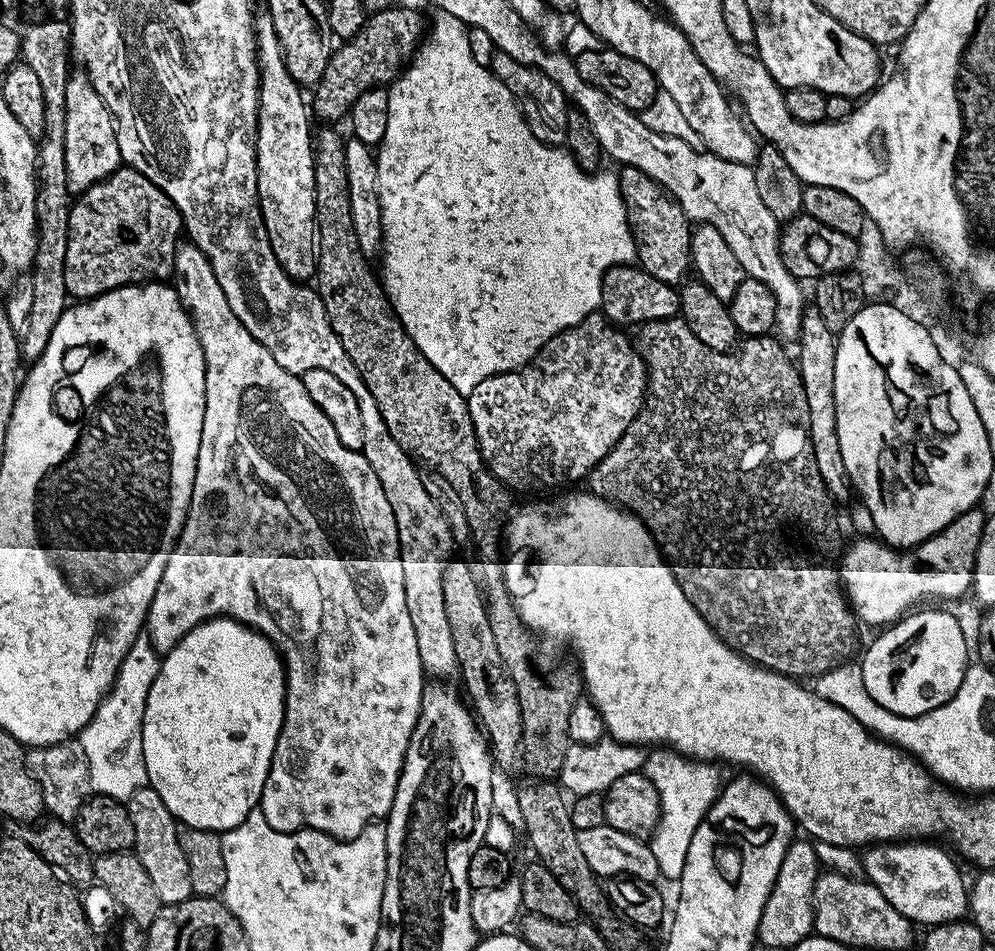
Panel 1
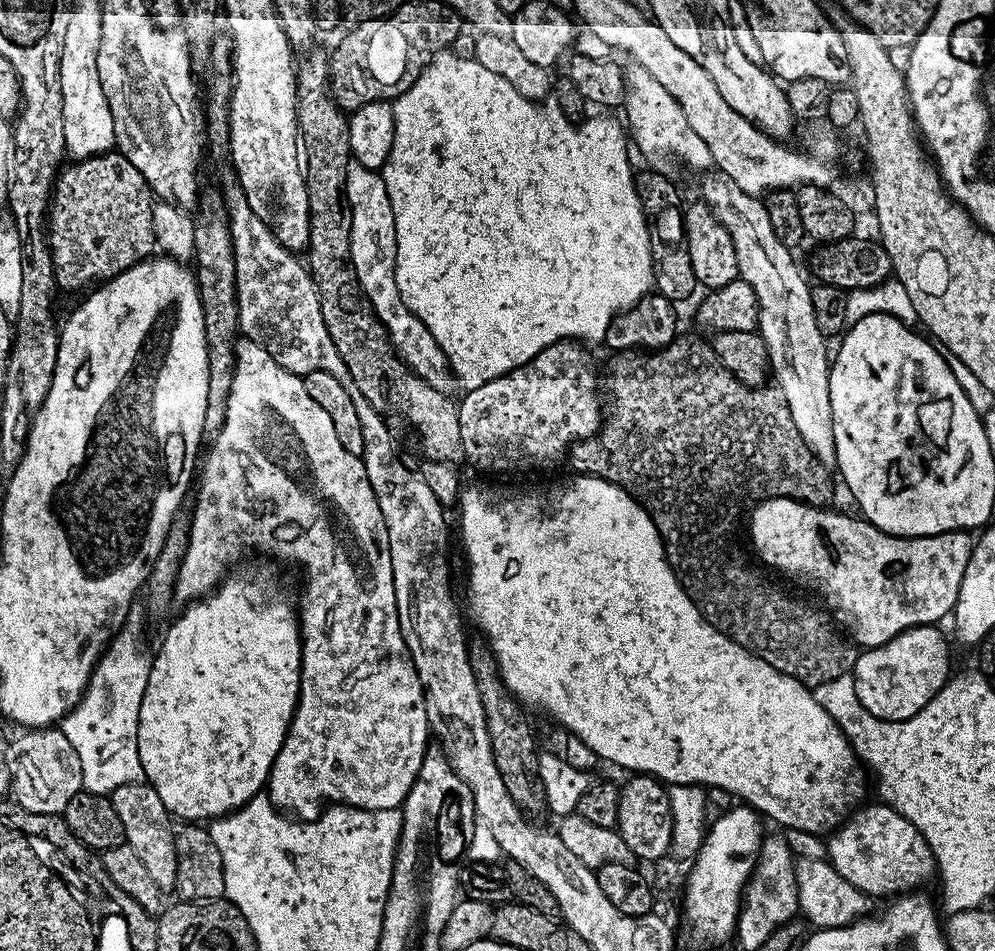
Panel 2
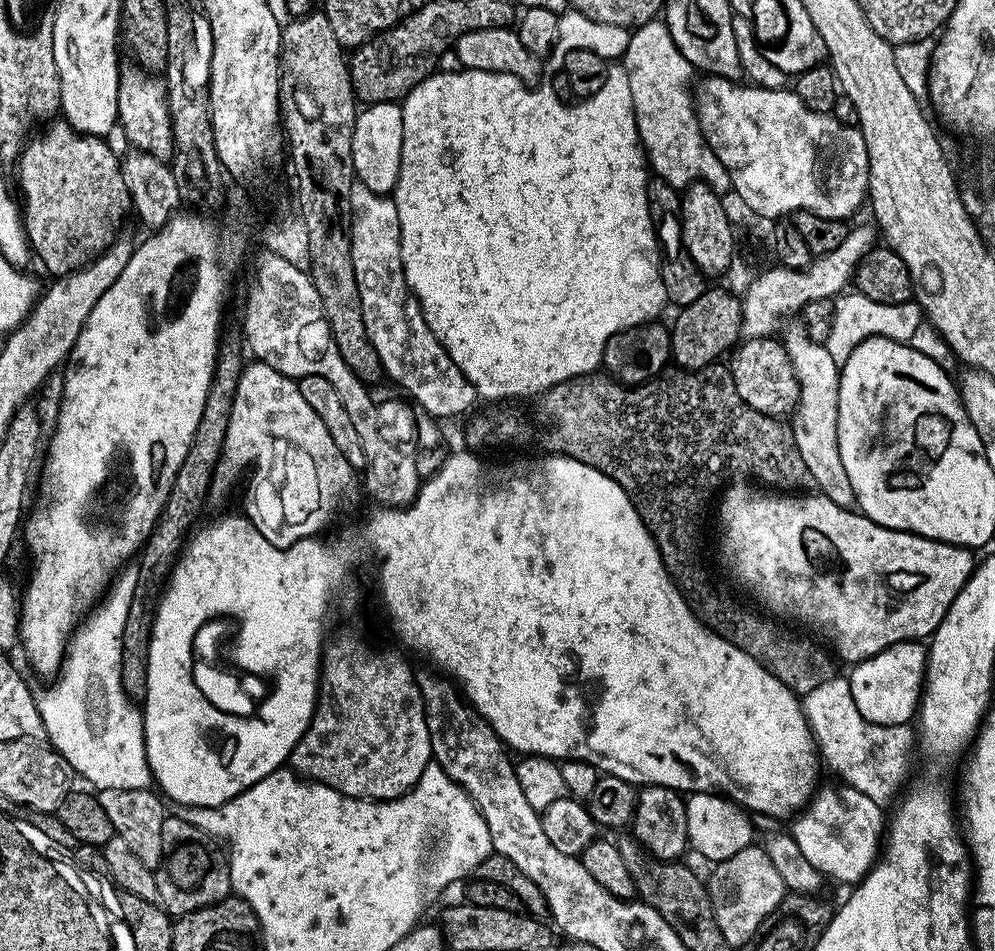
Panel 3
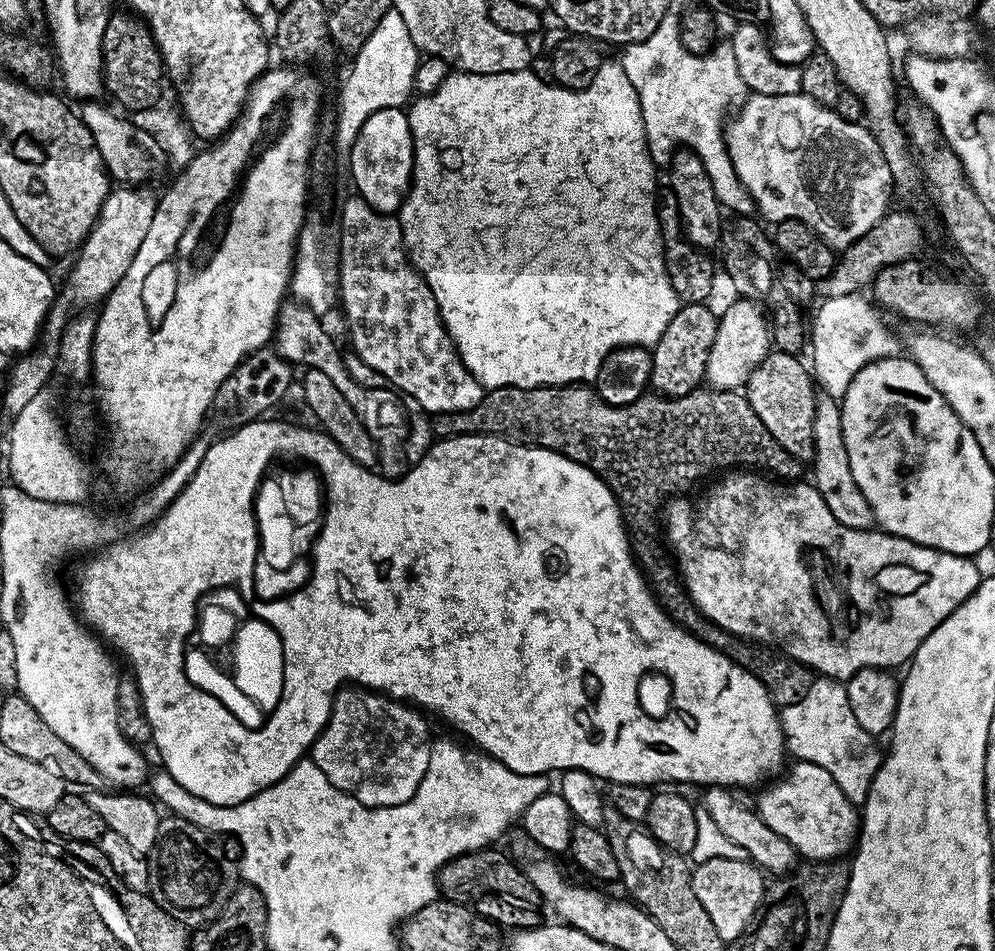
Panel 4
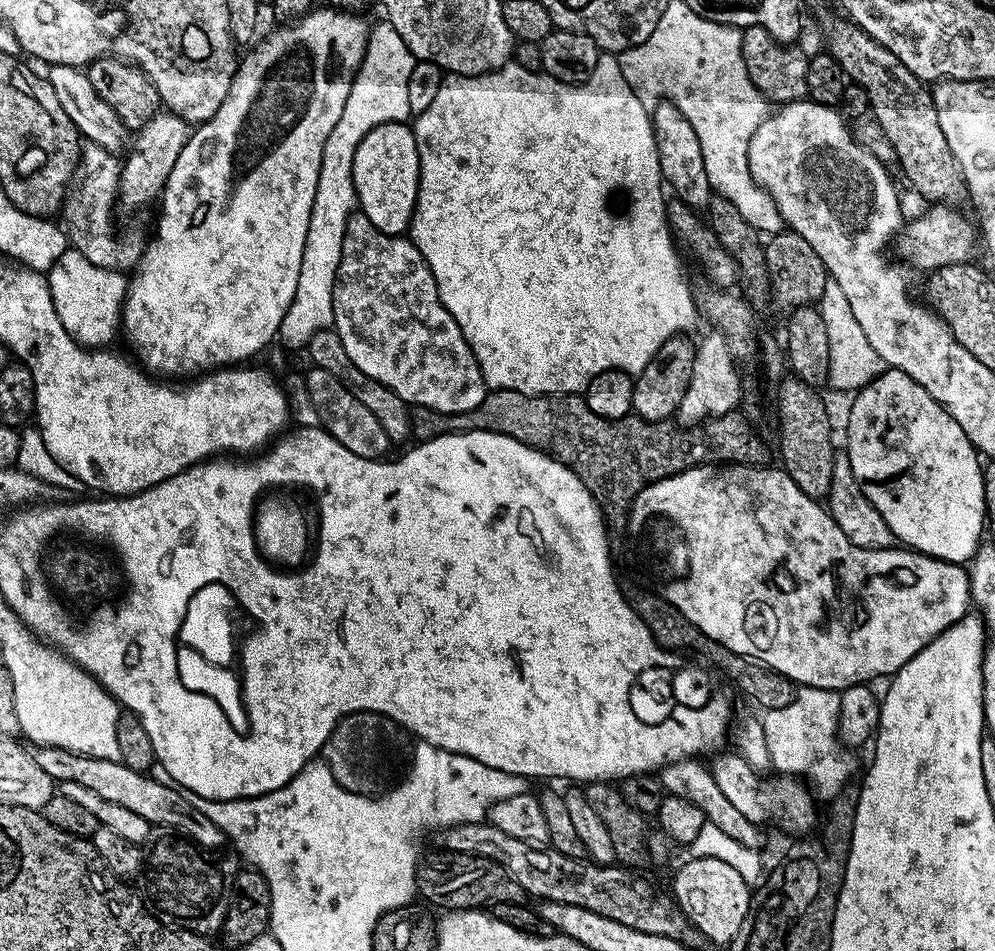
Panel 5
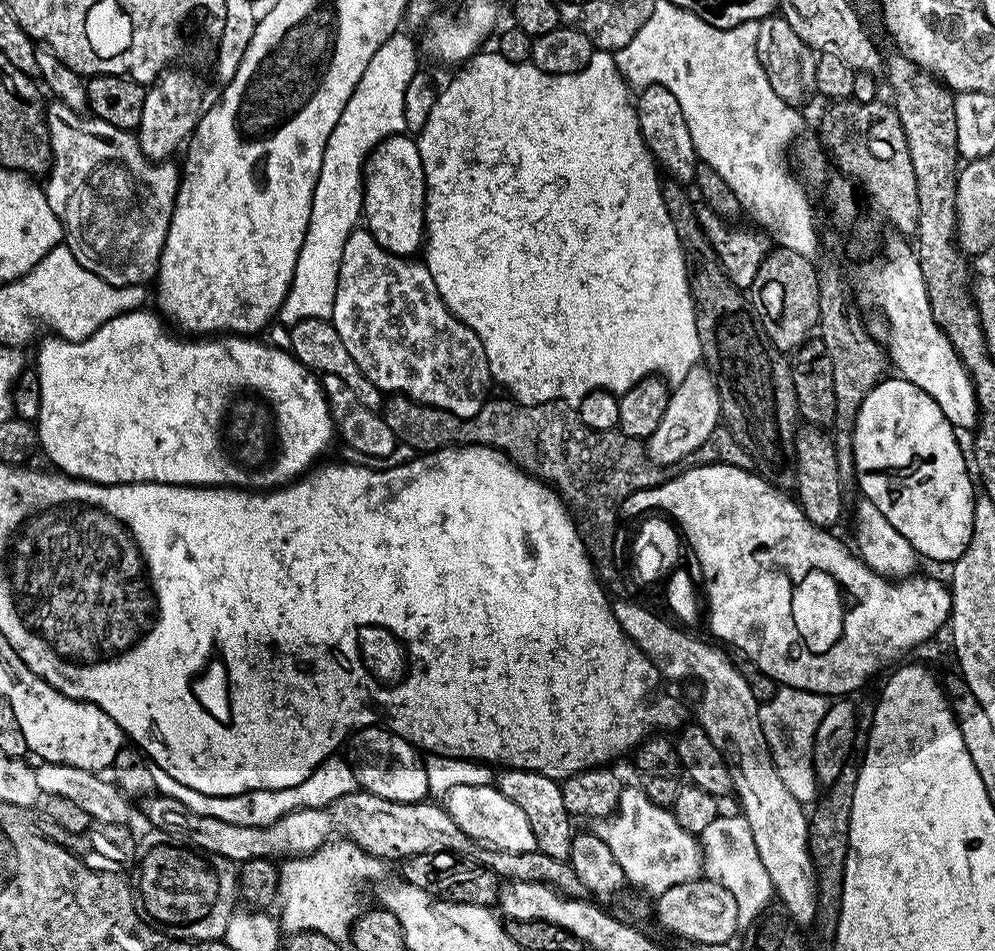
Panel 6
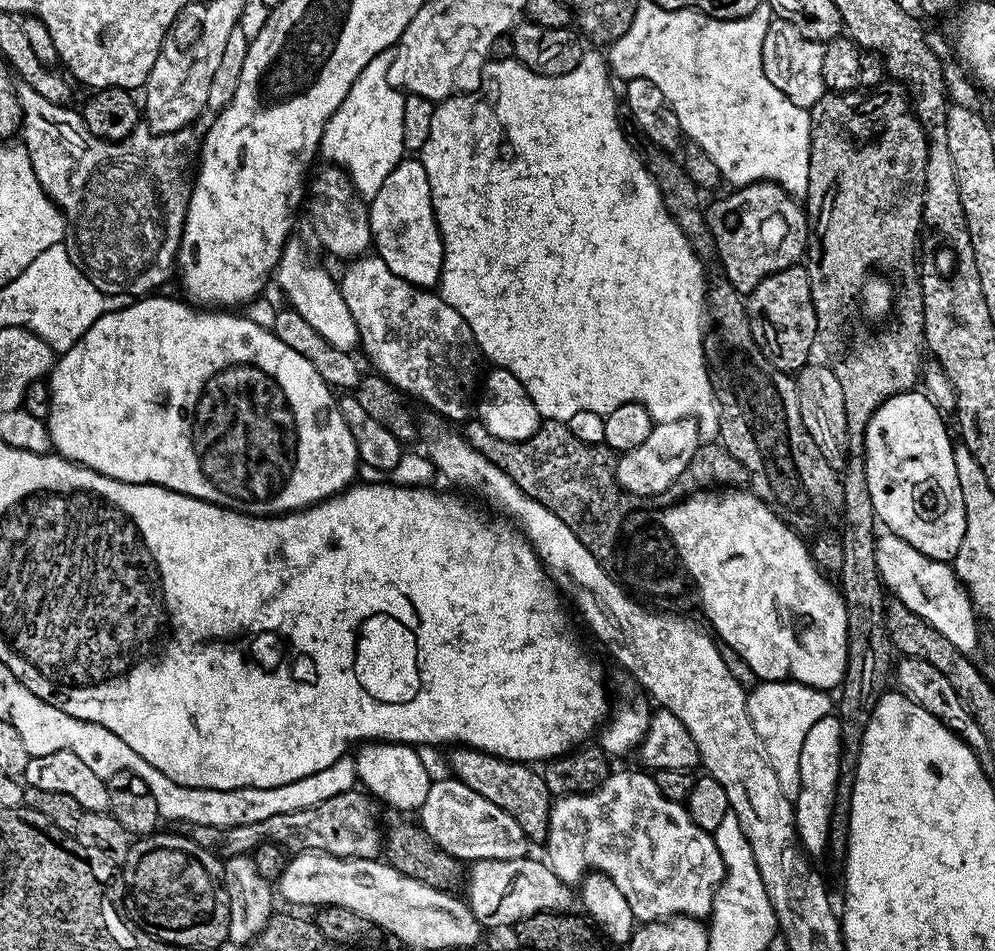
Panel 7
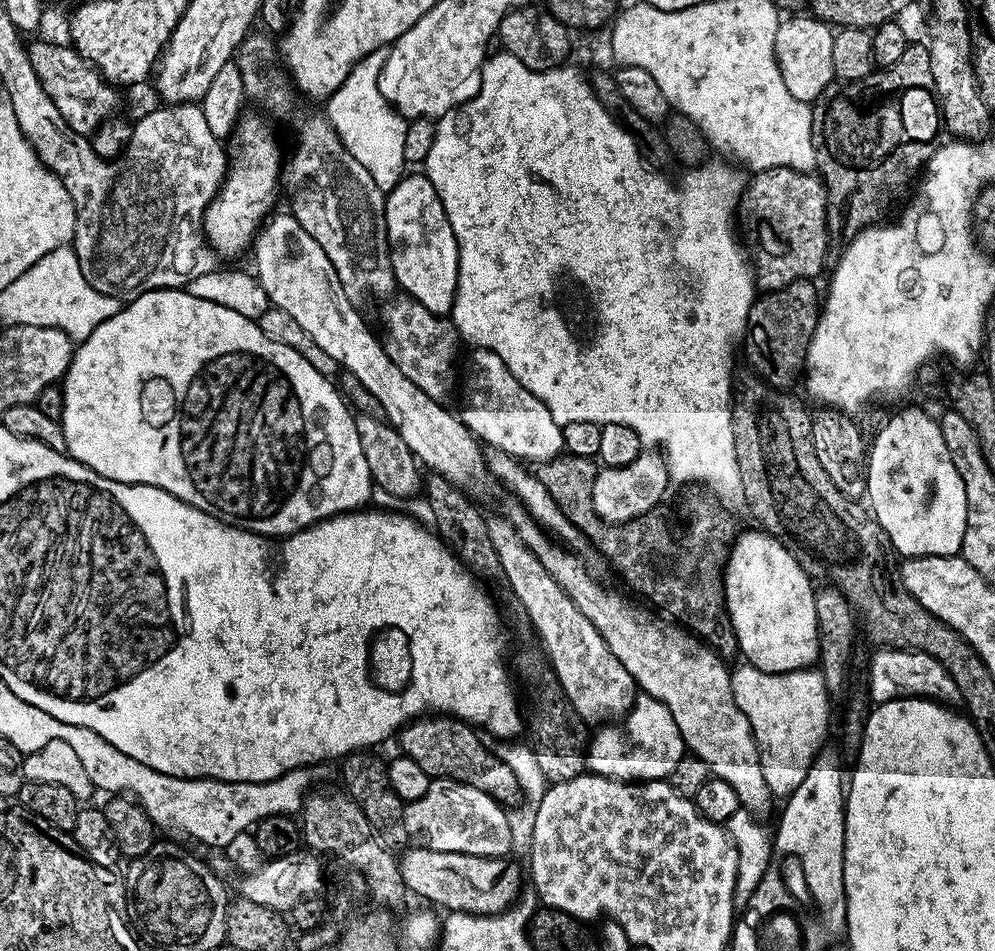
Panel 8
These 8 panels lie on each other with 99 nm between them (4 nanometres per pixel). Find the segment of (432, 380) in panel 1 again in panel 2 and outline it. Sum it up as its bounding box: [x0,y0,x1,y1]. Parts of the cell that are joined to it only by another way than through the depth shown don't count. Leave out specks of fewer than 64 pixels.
[296,50,462,461]

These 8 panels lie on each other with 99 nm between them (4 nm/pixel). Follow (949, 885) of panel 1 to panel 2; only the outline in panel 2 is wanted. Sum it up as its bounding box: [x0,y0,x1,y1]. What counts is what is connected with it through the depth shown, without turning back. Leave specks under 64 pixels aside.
[826,802,935,898]

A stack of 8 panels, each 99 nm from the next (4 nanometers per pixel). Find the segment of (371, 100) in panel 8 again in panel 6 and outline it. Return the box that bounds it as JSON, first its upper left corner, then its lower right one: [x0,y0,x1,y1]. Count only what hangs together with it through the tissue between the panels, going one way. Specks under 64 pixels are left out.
[278,30,418,326]

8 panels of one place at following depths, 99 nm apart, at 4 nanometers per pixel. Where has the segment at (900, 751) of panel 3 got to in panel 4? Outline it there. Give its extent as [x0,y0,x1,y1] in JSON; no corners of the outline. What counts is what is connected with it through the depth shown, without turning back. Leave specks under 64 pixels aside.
[780,678,882,806]

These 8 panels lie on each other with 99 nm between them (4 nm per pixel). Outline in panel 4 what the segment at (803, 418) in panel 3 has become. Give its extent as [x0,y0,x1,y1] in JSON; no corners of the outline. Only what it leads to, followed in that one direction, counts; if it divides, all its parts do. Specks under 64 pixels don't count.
[810,394,874,528]

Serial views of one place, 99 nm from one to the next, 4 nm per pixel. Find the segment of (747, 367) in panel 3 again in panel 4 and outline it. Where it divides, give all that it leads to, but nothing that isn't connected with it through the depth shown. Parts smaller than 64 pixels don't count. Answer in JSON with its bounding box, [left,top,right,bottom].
[746,350,817,461]

